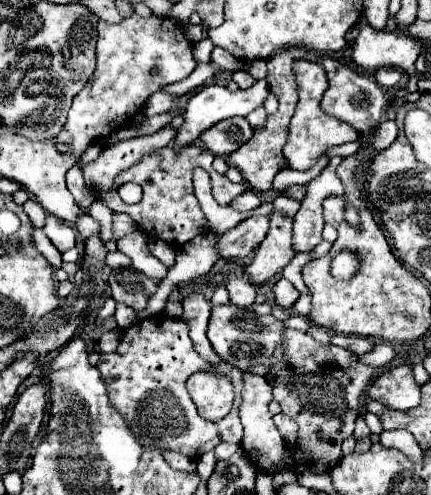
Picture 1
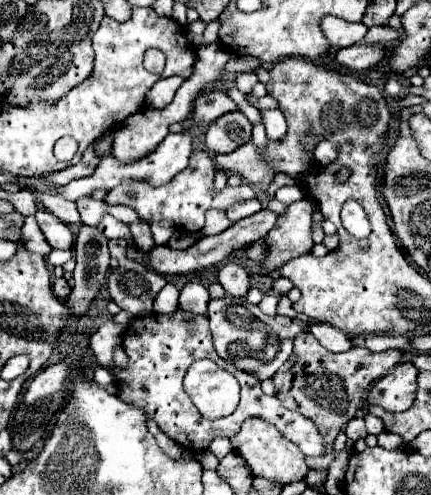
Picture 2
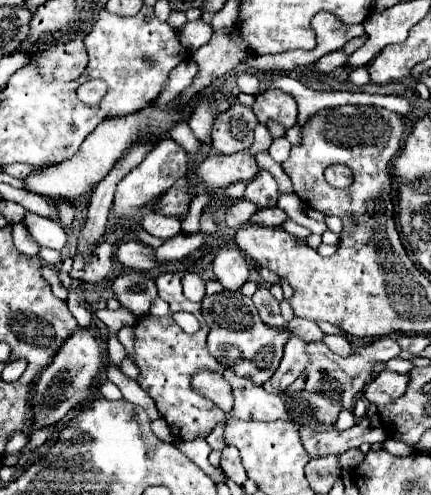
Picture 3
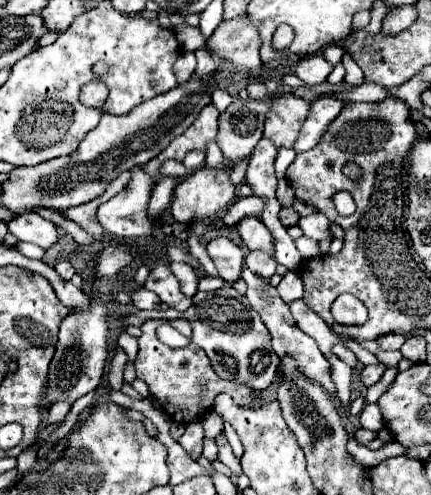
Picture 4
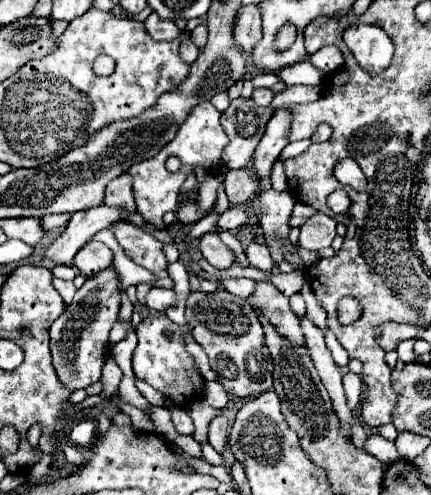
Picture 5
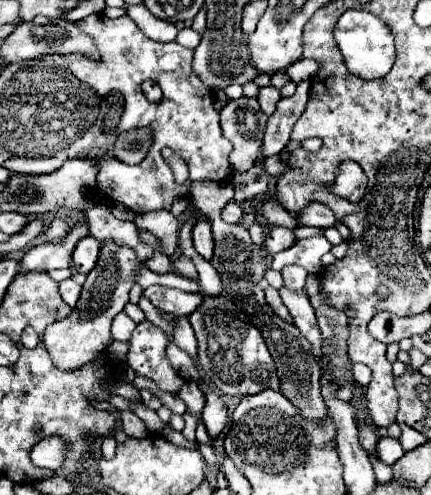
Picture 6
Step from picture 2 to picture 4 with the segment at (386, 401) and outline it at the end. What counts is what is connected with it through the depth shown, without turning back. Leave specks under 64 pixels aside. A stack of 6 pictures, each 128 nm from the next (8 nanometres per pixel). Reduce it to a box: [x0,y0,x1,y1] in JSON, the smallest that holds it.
[360,363,387,386]

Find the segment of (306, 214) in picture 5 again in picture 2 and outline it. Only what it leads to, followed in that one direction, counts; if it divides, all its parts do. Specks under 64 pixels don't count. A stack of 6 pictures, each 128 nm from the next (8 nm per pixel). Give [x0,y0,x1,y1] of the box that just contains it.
[150,208,278,274]

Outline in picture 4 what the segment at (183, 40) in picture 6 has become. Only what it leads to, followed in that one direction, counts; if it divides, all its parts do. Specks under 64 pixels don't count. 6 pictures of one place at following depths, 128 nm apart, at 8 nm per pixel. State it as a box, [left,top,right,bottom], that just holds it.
[174,52,196,82]

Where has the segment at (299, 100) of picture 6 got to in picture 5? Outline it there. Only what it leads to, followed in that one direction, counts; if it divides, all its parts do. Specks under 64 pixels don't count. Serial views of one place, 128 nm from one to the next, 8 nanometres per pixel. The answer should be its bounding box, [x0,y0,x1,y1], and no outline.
[254,108,292,190]

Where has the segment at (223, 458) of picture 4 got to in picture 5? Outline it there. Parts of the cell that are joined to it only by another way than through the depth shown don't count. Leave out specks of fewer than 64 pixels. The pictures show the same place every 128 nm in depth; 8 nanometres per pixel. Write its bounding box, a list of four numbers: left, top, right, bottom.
[208,414,228,452]

